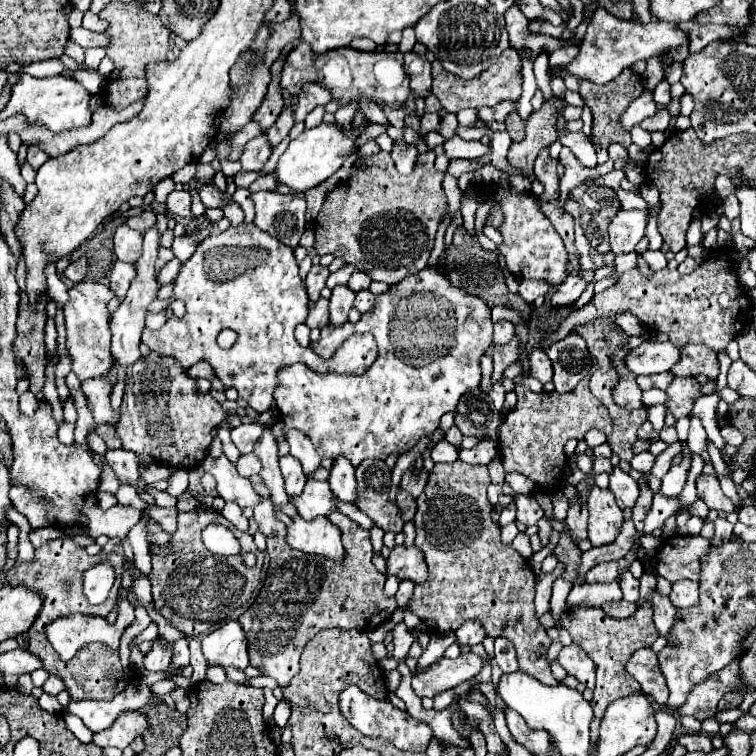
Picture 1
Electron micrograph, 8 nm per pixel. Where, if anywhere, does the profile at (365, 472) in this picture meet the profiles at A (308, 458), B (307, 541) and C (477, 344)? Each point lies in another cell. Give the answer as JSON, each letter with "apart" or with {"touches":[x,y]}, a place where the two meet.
{"A":"apart","B":"apart","C":{"touches":[370,458]}}

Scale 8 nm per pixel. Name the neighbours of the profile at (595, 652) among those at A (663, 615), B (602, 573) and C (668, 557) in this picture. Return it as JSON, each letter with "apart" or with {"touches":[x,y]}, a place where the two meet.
{"A":{"touches":[652,618]},"B":"apart","C":"apart"}

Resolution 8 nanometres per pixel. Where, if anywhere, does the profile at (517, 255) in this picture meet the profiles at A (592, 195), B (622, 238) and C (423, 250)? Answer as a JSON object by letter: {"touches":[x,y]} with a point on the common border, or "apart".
{"A":"apart","B":"apart","C":"apart"}

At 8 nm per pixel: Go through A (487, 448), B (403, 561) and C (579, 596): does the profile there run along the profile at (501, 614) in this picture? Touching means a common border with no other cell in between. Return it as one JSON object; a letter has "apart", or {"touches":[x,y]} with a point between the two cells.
{"A":{"touches":[471,464]},"B":{"touches":[425,562]},"C":"apart"}

